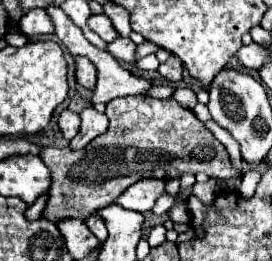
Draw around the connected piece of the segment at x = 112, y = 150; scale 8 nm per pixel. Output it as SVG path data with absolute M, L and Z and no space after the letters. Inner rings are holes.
M114 98L106 104L106 116L110 120L108 130L94 138L86 148L42 148L40 158L52 170L54 180L42 212L50 222L58 224L66 218L86 220L112 204L128 186L144 178L170 180L182 172L206 172L218 180L228 180L240 174L232 168L226 148L214 138L214 134L192 110L182 108L174 98Z

